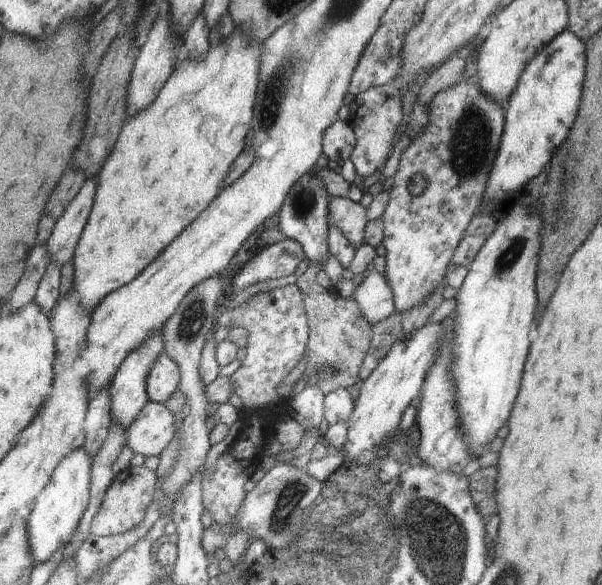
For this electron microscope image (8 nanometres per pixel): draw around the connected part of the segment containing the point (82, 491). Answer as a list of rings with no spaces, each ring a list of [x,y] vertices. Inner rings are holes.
[[[82,448],[68,455],[53,472],[51,483],[35,500],[33,511],[26,524],[30,554],[35,565],[49,561],[61,546],[73,537],[90,498],[90,471],[92,459]]]

